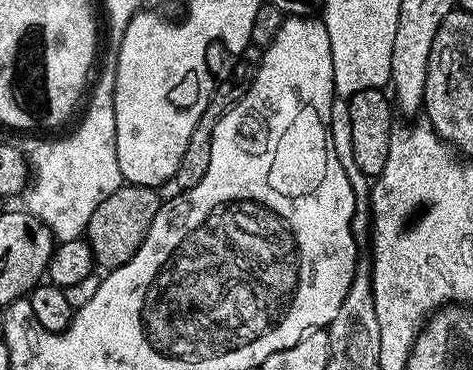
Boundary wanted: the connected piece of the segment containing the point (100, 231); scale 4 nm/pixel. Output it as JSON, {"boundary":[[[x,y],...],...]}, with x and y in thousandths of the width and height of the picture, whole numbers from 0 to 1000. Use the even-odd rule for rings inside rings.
{"boundary":[[[288,495],[256,500],[224,543],[209,549],[186,600],[182,643],[203,722],[222,735],[249,727],[292,684],[309,630],[317,630],[317,608],[334,576],[342,546],[340,519],[328,505],[294,505]]]}

